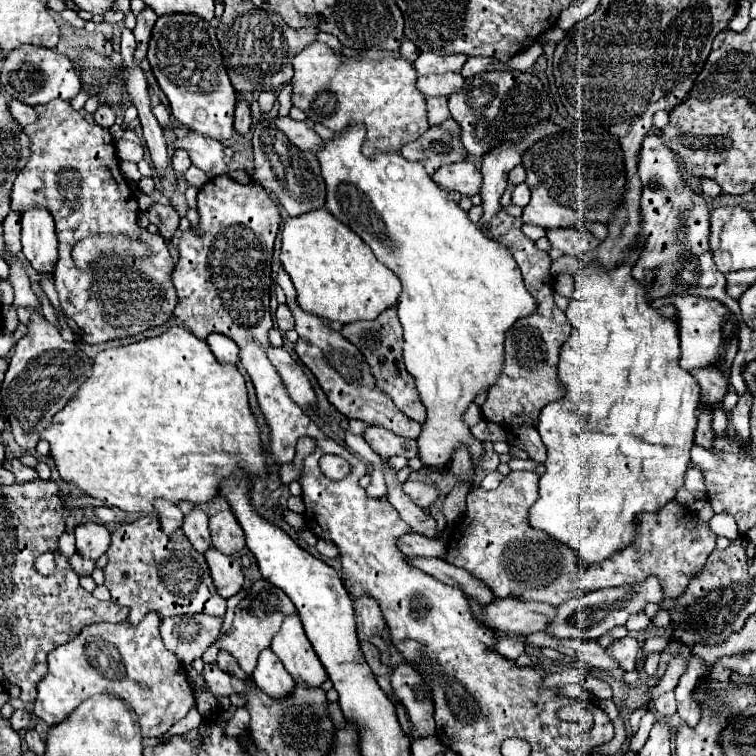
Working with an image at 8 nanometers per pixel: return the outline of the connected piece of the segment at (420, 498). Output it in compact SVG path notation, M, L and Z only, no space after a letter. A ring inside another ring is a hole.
M405 481L403 489L421 509L431 507L439 497L439 487L431 483L423 483L423 481Z

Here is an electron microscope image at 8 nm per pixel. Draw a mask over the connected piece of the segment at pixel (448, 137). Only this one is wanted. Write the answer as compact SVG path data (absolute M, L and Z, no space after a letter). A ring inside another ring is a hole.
M453 117L445 119L441 125L431 125L417 141L407 143L401 155L409 161L419 161L433 175L439 167L459 163L467 159L465 147L459 141L461 129Z

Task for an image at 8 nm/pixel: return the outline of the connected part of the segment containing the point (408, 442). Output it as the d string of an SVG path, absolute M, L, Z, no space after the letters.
M367 425L363 431L363 439L373 447L375 453L381 457L393 457L393 455L405 455L405 457L417 457L417 439L405 439L395 433L391 433L385 427L379 425Z

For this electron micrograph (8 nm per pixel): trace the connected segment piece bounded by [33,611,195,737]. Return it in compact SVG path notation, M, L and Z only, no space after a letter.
M151 611L139 625L125 619L121 623L83 627L79 637L49 653L49 671L37 687L35 715L47 725L57 725L85 699L107 693L127 701L137 713L143 737L165 735L175 721L183 719L195 707L195 691L187 681L185 667L173 651L165 649L159 625L161 617Z

